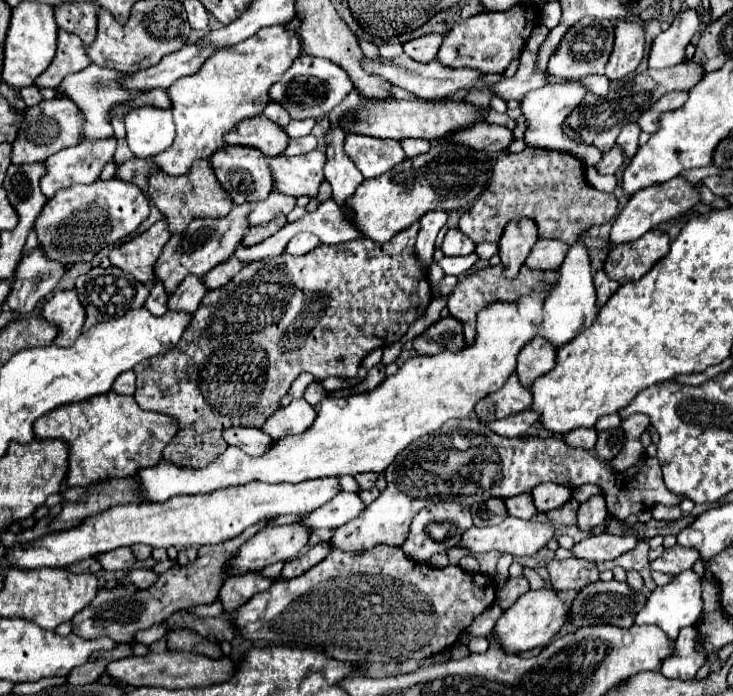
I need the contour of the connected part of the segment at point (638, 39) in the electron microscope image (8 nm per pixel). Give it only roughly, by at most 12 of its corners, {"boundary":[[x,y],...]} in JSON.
{"boundary":[[615,23],[615,47],[605,75],[615,81],[643,59],[645,27]]}

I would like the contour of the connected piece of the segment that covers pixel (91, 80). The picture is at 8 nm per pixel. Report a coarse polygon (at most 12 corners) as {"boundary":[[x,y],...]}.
{"boundary":[[89,65],[65,77],[85,113],[83,141],[113,137],[109,109],[129,101],[121,73]]}

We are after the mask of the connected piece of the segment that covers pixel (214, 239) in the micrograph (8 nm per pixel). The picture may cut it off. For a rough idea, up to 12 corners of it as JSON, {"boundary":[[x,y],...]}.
{"boundary":[[249,203],[223,219],[193,219],[153,267],[173,295],[233,255]]}

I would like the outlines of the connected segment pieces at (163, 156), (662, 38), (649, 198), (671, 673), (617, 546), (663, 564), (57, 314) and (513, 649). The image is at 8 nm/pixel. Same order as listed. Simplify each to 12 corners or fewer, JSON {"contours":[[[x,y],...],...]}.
{"contours":[[[287,25],[213,53],[169,87],[177,137],[167,175],[261,115],[301,55]],[[683,9],[651,45],[649,69],[685,61],[699,29],[693,9]],[[683,177],[637,191],[611,243],[629,243],[695,207],[701,183]],[[683,627],[673,657],[663,661],[669,679],[693,679],[707,657],[697,629]],[[589,535],[575,543],[579,559],[605,561],[637,545],[637,537]],[[675,545],[651,569],[679,575],[699,559],[697,549]],[[75,289],[57,291],[41,315],[55,323],[55,345],[81,335],[85,309]],[[553,589],[521,595],[493,627],[499,647],[545,647],[569,607]]]}

